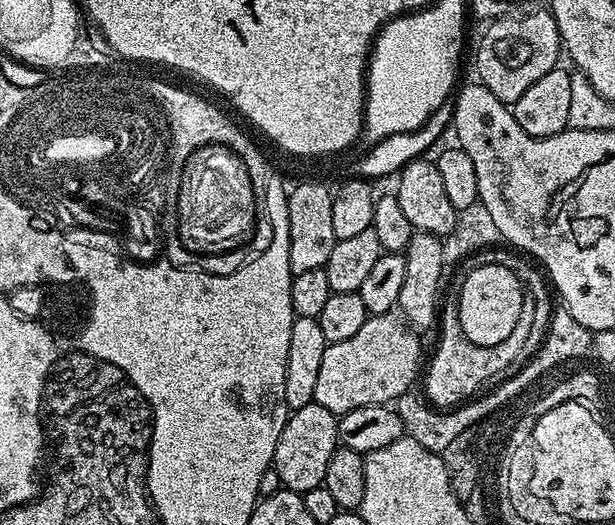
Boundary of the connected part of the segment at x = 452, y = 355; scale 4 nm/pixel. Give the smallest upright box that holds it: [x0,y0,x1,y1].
[422,294,534,409]

